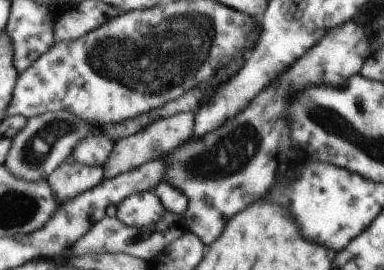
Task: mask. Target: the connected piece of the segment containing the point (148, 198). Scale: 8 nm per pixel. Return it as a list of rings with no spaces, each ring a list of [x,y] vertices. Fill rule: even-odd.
[[[154,191],[140,192],[125,198],[117,206],[116,217],[130,227],[149,228],[157,224],[166,209]]]

